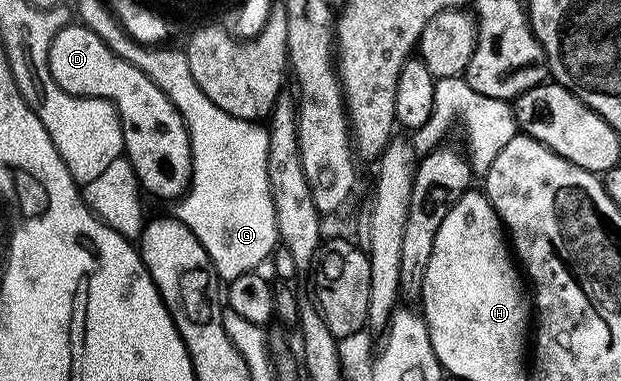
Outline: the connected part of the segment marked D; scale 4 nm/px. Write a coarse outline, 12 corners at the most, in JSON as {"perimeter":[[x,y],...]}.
{"perimeter":[[68,24],[47,67],[67,94],[113,103],[144,191],[191,185],[191,136],[169,96]]}

